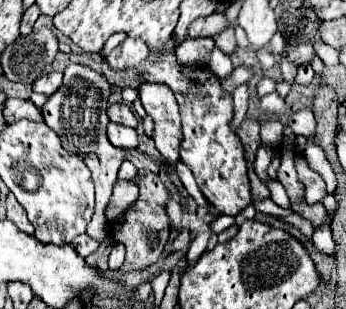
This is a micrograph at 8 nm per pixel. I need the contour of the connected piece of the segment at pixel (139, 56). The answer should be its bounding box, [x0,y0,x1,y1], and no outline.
[108,39,150,71]

